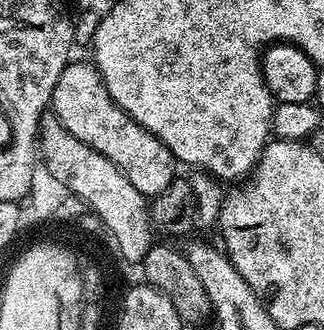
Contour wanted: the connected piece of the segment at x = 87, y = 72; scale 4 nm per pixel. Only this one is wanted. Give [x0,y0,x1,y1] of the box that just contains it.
[50,59,174,197]

